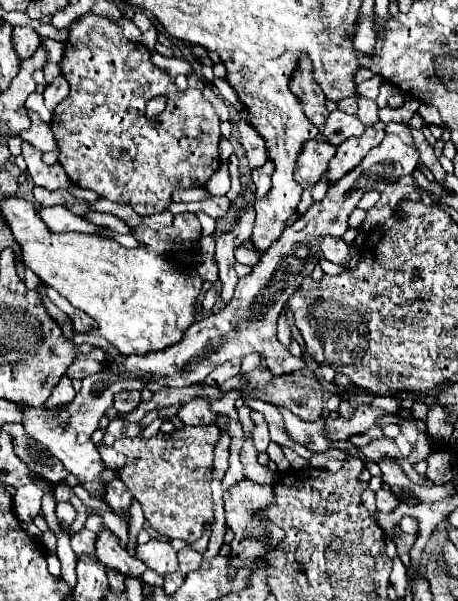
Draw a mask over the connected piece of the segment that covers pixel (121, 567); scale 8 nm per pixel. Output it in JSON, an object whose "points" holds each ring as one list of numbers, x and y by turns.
{"points":[[106,526,98,534,96,554,98,554,98,562,102,562,102,566,106,568,106,572,108,570,116,570,116,572,120,572,126,578,142,578,142,574,146,572,146,568,142,566,142,562,136,560,134,556,130,556,118,544,118,538]]}

